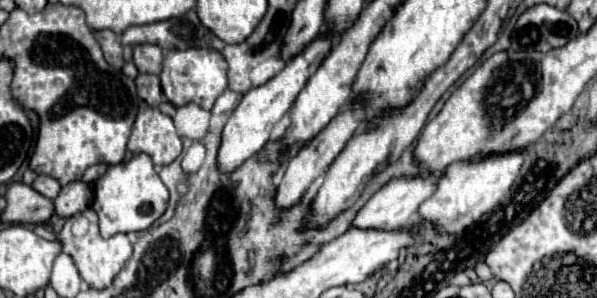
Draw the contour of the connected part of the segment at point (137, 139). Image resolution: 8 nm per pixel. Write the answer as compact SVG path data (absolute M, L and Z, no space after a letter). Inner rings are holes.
M141 103L127 149L131 153L147 153L153 163L161 167L173 163L183 151L183 145L175 131L173 119L159 109Z

